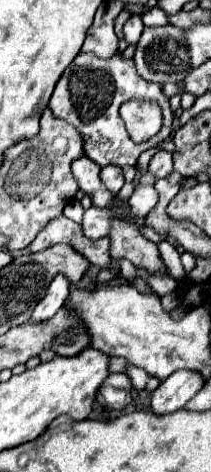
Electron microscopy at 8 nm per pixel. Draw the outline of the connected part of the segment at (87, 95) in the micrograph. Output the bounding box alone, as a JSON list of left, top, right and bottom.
[49,53,173,167]

